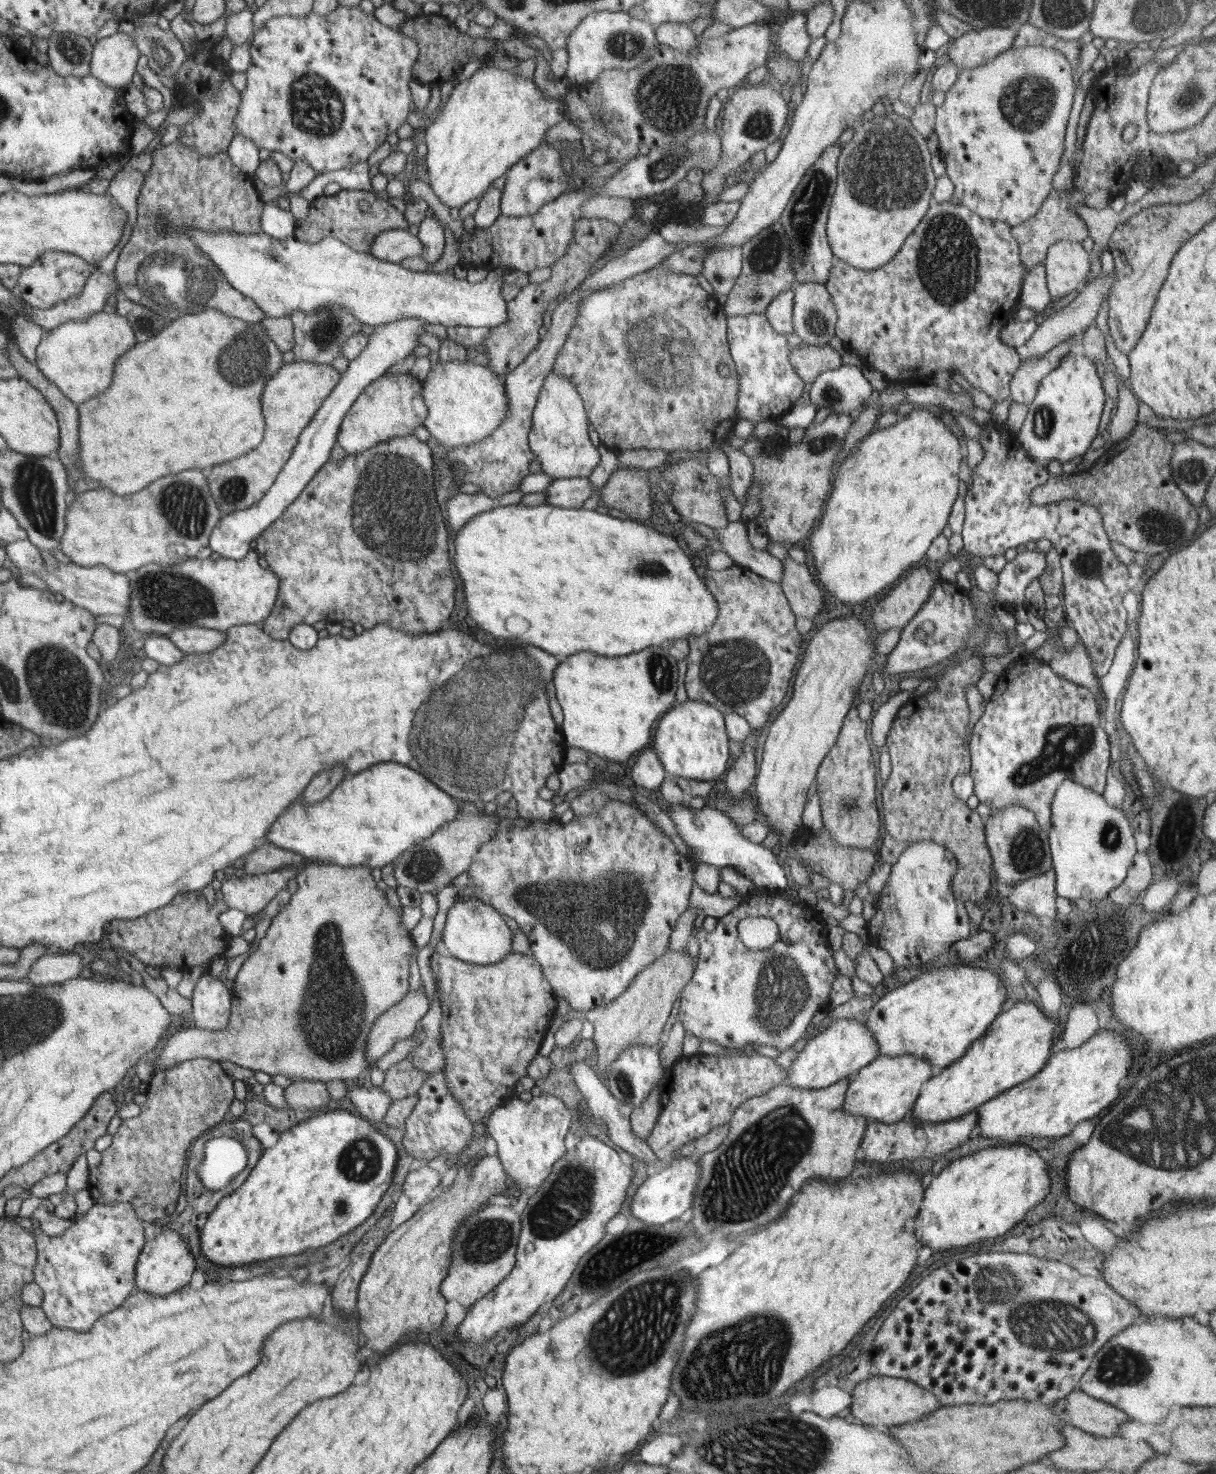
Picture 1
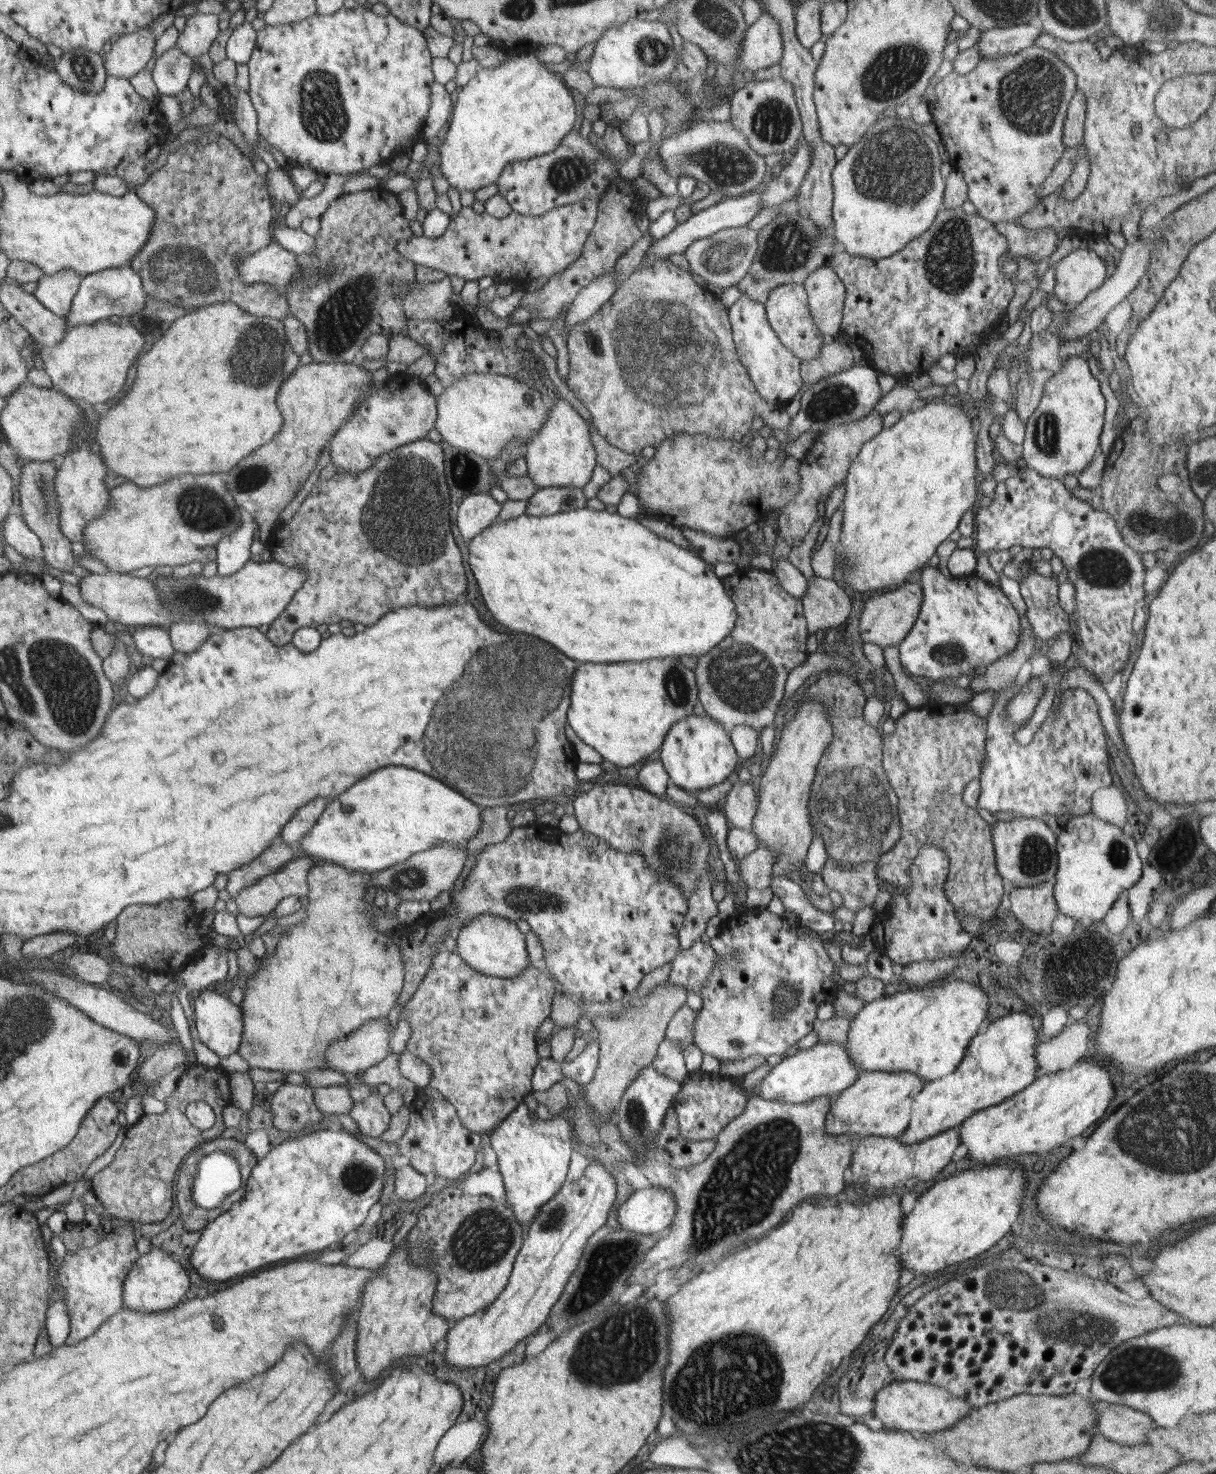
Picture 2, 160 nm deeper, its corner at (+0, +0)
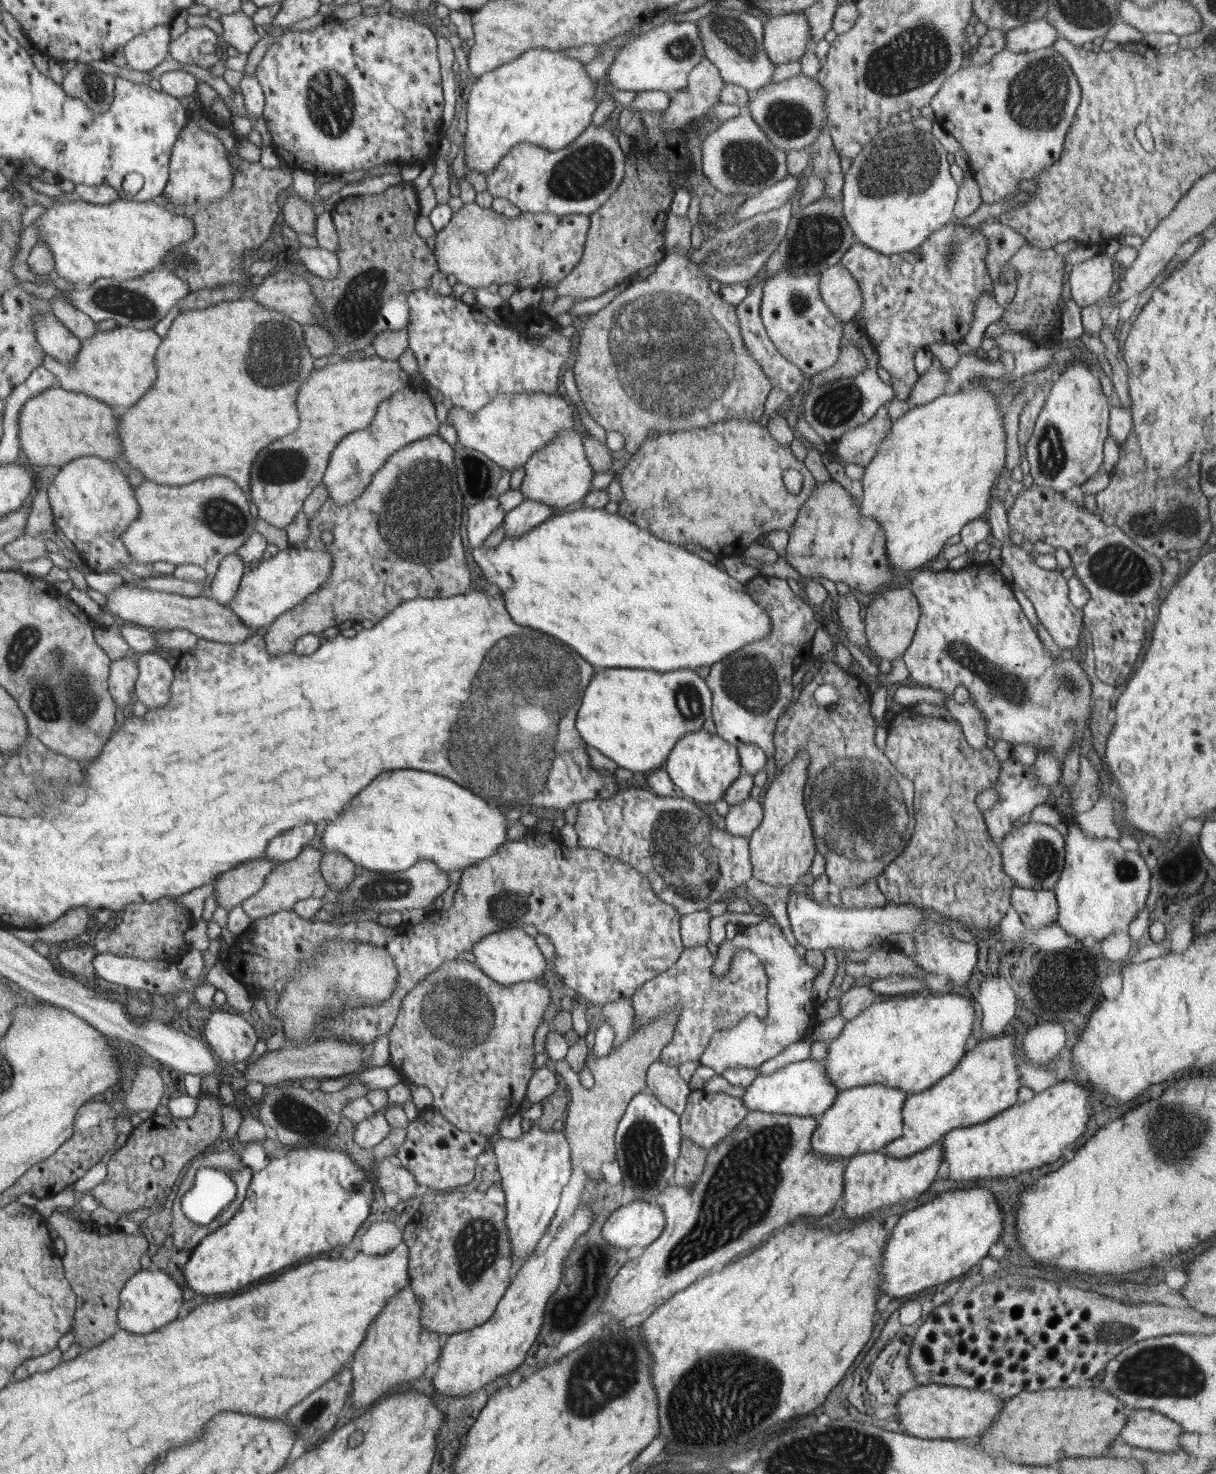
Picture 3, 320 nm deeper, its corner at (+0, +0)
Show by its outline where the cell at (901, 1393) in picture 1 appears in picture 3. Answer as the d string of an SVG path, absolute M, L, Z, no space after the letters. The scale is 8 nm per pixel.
M932 1383L905 1392L897 1400L896 1406L898 1421L906 1428L908 1435L930 1440L958 1438L975 1440L999 1417L999 1411L1003 1409L1005 1401L990 1391Z

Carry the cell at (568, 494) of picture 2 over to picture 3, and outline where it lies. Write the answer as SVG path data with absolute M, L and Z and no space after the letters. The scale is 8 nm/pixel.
M525 499L516 508L505 513L503 521L505 537L522 536L545 522L548 516L554 513L556 513L556 510L553 506Z

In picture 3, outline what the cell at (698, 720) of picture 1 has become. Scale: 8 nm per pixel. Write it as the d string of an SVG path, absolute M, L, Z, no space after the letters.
M704 728L680 738L666 759L665 770L686 798L707 805L723 800L724 793L743 772L737 746L724 741L718 732L709 734Z

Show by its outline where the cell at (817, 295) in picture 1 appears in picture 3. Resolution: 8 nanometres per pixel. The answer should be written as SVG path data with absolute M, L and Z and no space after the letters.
M835 265L820 273L820 294L828 310L843 324L854 320L862 309L861 289L844 266Z

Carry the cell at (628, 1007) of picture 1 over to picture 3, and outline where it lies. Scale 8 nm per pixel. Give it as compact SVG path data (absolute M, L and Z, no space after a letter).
M676 1014L659 1016L648 1024L639 1026L619 1047L612 1049L610 1054L587 1057L585 1066L591 1070L595 1080L590 1088L581 1085L579 1074L573 1071L566 1059L556 1061L556 1073L563 1077L572 1096L565 1125L568 1142L571 1143L572 1166L583 1166L592 1180L601 1180L603 1175L600 1166L617 1158L615 1134L620 1119L629 1102L639 1092L647 1089L648 1069L651 1064L660 1060L661 1053L673 1037L676 1021Z

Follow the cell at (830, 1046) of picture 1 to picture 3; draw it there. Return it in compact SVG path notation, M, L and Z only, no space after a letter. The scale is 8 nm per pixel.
M808 1058L790 1063L772 1075L758 1075L741 1097L744 1106L750 1110L770 1114L793 1114L794 1116L821 1117L836 1100L837 1088L825 1073L823 1060Z

